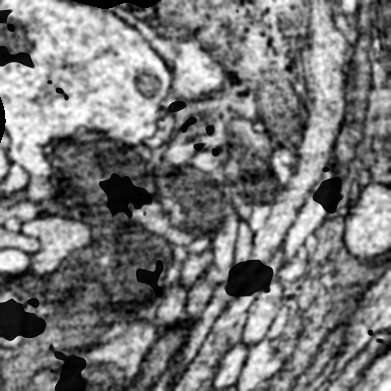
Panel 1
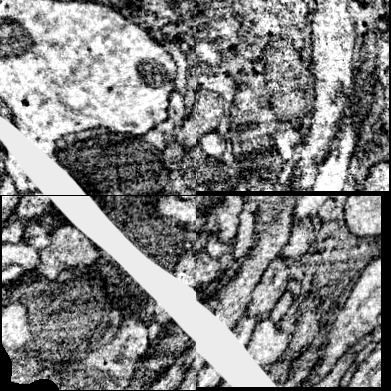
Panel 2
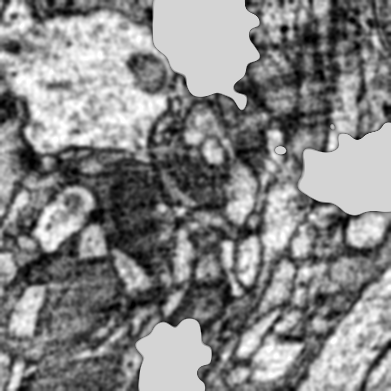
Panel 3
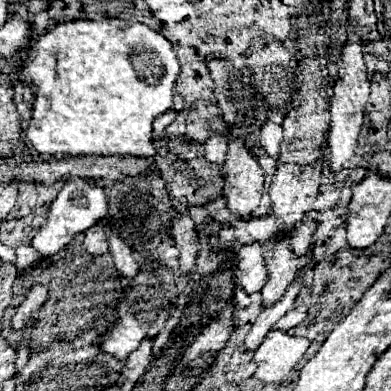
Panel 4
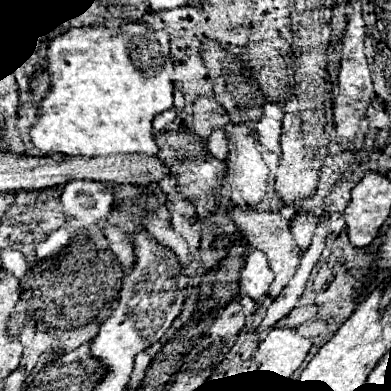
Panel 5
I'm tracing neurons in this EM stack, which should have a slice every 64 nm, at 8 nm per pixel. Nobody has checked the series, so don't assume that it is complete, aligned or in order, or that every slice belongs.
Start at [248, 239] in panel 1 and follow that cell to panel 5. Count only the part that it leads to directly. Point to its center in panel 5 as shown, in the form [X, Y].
[256, 278]

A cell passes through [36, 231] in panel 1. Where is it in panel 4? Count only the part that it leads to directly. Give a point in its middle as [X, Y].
[95, 239]

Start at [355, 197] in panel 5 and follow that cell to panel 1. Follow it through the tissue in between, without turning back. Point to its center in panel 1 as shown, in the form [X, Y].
[374, 226]

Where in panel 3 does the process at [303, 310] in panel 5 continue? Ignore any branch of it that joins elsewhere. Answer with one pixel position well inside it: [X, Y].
[287, 323]

